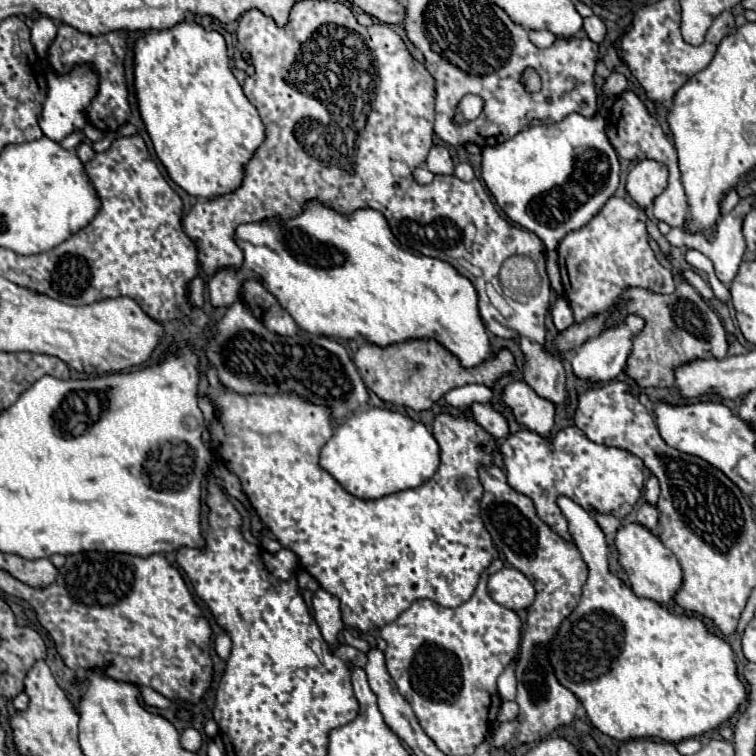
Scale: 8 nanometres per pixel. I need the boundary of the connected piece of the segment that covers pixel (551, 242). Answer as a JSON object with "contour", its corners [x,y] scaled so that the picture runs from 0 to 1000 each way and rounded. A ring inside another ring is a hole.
{"contour":[[[757,149],[741,163],[698,168],[680,184],[672,184],[656,194],[640,194],[638,237],[667,282],[680,295],[688,295],[688,300],[709,308],[720,319],[722,329],[730,332],[738,327],[741,316],[749,308],[772,300],[812,258],[820,242],[820,213],[804,187],[799,155],[788,152],[783,157],[775,157],[765,149]]]}

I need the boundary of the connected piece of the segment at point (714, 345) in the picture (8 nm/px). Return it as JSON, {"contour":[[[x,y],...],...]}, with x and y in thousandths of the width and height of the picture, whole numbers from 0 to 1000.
{"contour":[[[899,374],[889,390],[854,388],[854,382],[828,382],[825,396],[833,396],[833,401],[820,409],[817,419],[831,414],[854,419],[854,435],[839,448],[828,491],[847,512],[889,512],[894,485],[921,475],[958,475],[963,470],[963,448],[952,419],[913,374]]]}

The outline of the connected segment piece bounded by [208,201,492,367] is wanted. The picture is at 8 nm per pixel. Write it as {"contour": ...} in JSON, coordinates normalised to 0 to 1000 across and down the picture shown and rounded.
{"contour":[[[410,266],[402,276],[402,282],[392,290],[384,292],[352,292],[352,295],[325,295],[317,298],[312,303],[312,319],[323,332],[323,351],[317,358],[304,358],[304,356],[294,356],[288,358],[278,372],[275,372],[275,385],[278,385],[278,398],[283,406],[302,406],[310,398],[317,396],[317,377],[323,369],[336,366],[341,372],[347,372],[347,377],[370,398],[370,403],[389,419],[389,425],[397,430],[397,435],[415,440],[415,443],[434,443],[434,446],[450,446],[450,448],[479,448],[484,454],[500,456],[500,459],[513,459],[521,454],[534,454],[542,448],[574,448],[582,456],[587,456],[606,478],[611,485],[632,485],[635,480],[640,480],[643,475],[651,472],[651,459],[648,459],[648,440],[643,435],[643,427],[635,419],[635,409],[632,409],[632,385],[627,382],[627,377],[622,374],[619,366],[608,364],[595,348],[585,345],[585,343],[574,343],[574,340],[563,340],[532,321],[526,321],[526,316],[519,311],[511,290],[505,287],[505,282],[495,279],[495,276],[476,276],[466,284],[452,284],[421,266]]]}

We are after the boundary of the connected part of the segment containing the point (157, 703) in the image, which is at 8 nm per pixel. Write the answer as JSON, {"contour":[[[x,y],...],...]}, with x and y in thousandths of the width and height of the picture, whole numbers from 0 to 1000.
{"contour":[[[185,909],[185,919],[188,919],[190,930],[193,930],[193,933],[198,933],[198,935],[220,938],[220,935],[225,933],[225,927],[222,927],[217,919],[212,919],[209,914],[204,914],[201,909]]]}

